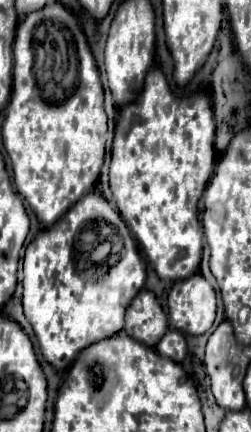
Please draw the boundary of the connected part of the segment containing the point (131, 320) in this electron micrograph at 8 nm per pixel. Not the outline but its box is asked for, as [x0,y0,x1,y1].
[124,289,166,347]

